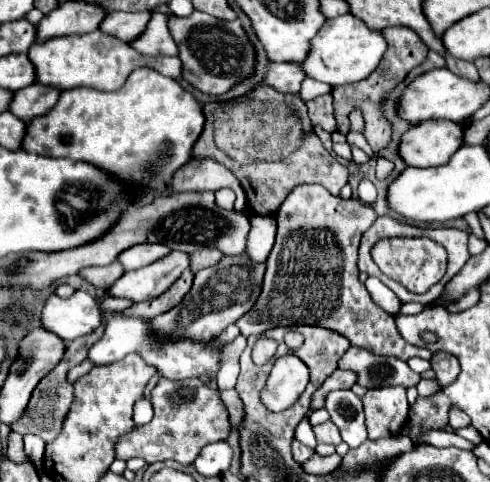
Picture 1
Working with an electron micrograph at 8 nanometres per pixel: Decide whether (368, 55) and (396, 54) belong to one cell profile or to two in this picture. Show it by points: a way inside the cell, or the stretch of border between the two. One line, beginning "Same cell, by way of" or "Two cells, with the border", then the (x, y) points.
Two cells, with the border (333, 89), (345, 85), (354, 85), (356, 82), (367, 78), (378, 67), (387, 50), (387, 44), (381, 35), (381, 31)

